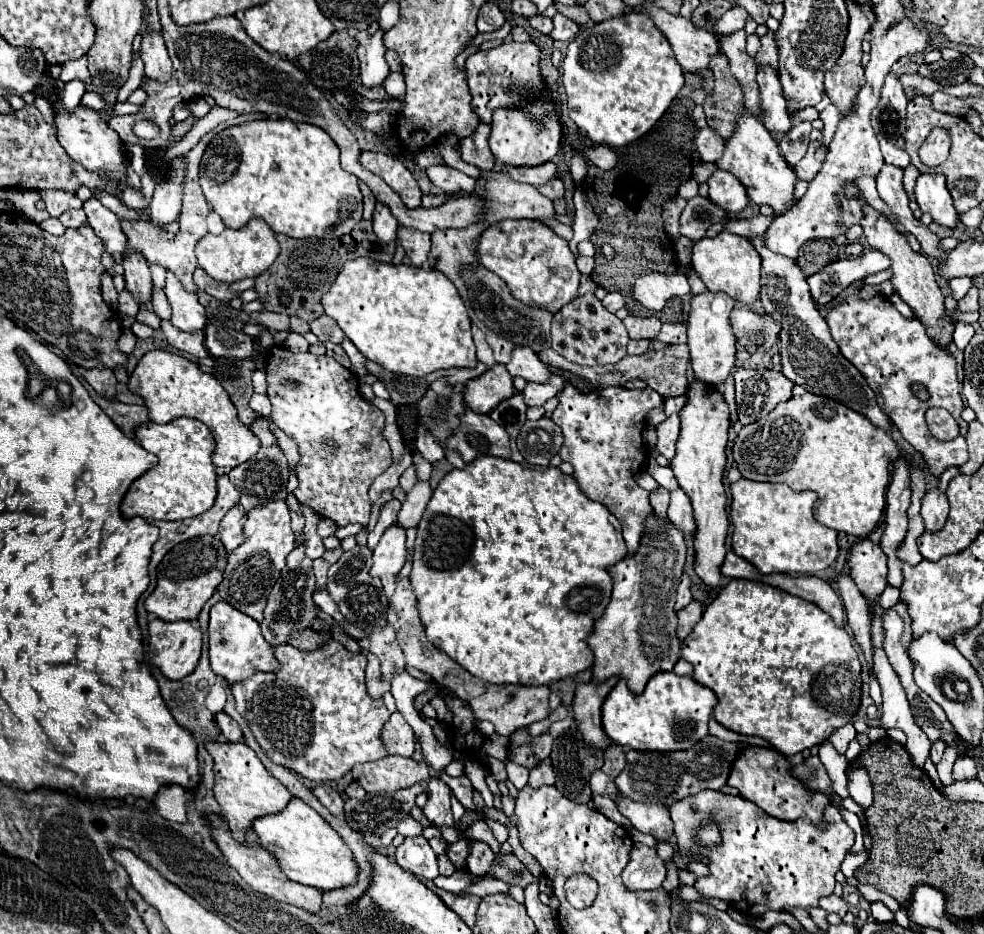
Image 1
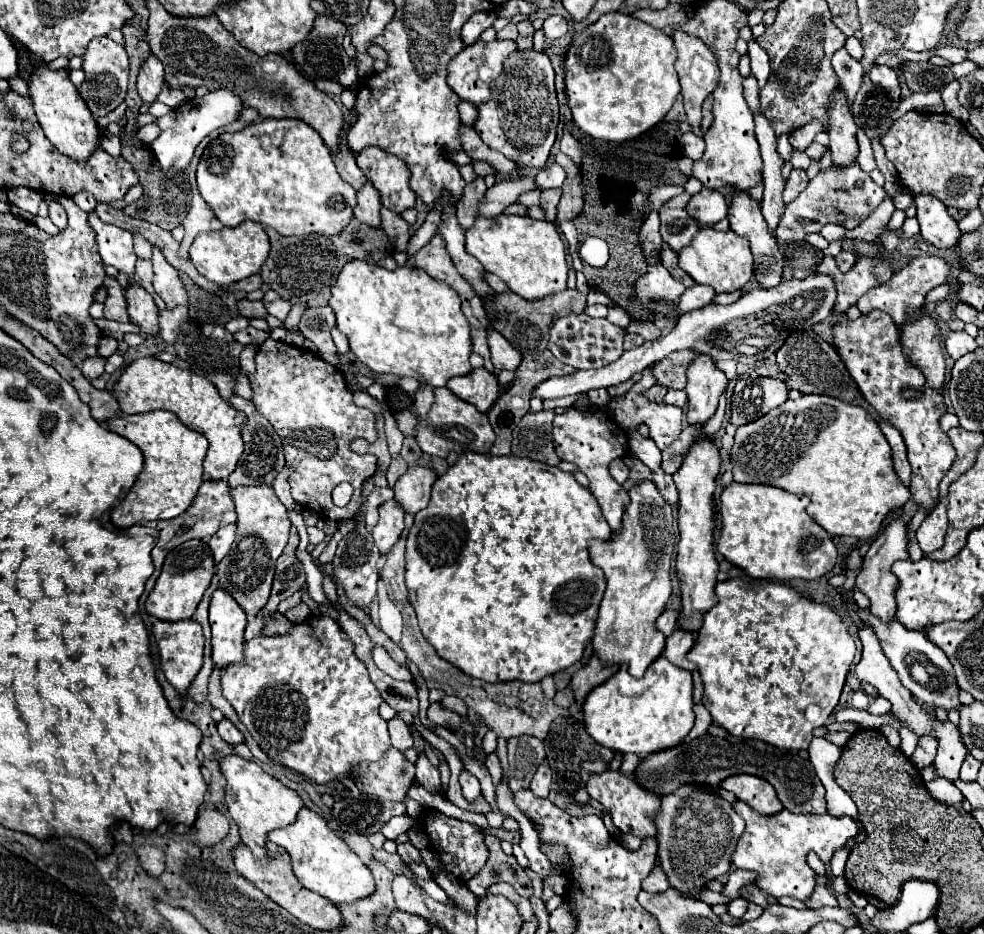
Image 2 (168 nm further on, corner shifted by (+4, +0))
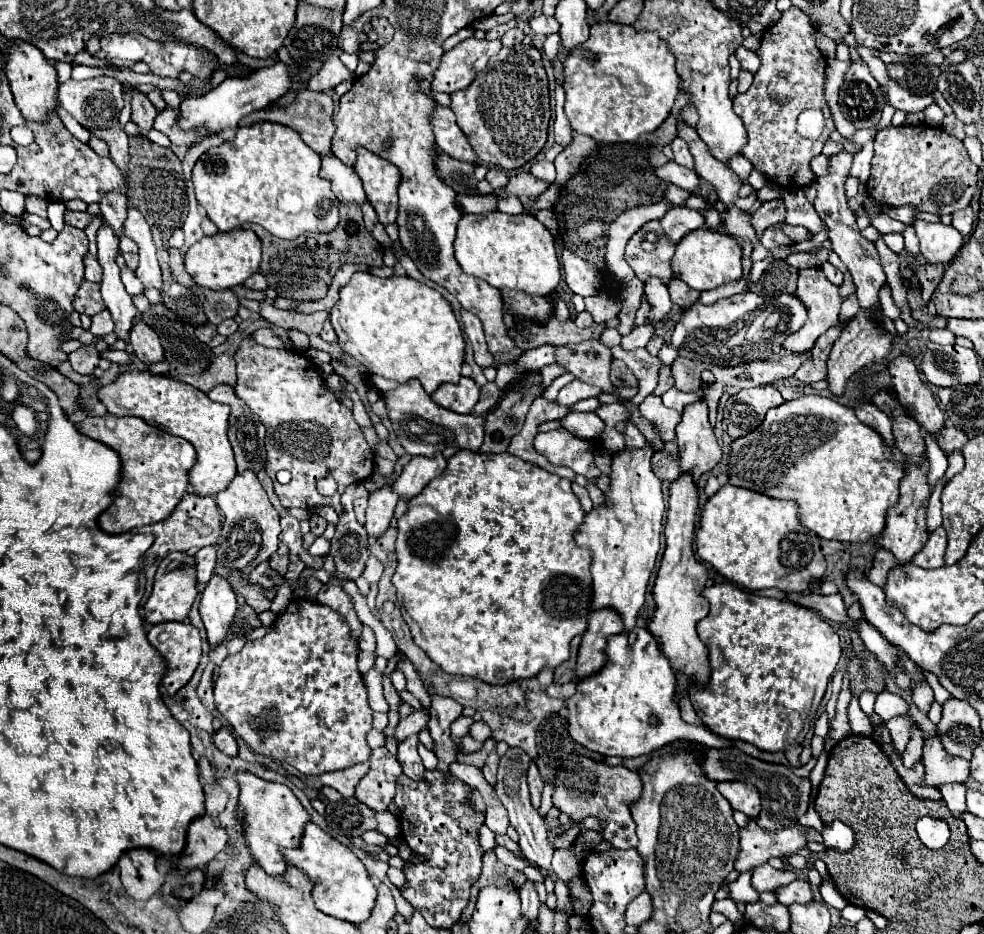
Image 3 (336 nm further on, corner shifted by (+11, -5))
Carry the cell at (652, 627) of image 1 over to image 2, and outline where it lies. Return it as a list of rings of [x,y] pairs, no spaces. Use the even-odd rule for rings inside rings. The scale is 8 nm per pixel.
[[[643,480],[629,490],[631,502],[623,512],[623,528],[609,540],[591,540],[589,556],[605,572],[607,590],[599,606],[593,648],[605,666],[629,662],[629,674],[641,678],[647,666],[663,654],[663,634],[655,630],[655,620],[671,596],[671,562],[675,550],[675,530],[671,504],[663,500],[653,480]]]

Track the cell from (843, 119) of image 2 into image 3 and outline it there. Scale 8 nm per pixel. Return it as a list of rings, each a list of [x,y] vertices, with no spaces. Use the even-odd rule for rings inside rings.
[[[842,149],[840,153],[830,157],[828,173],[822,177],[816,177],[816,181],[814,181],[814,187],[818,191],[818,195],[814,199],[814,209],[822,217],[822,221],[828,225],[828,239],[832,243],[832,251],[838,253],[838,257],[846,263],[850,275],[854,279],[860,307],[868,307],[872,313],[876,313],[878,319],[882,319],[882,315],[878,313],[878,309],[880,309],[878,291],[886,285],[886,275],[880,265],[880,257],[878,257],[874,243],[864,239],[864,235],[860,233],[860,229],[856,225],[856,215],[848,205],[848,197],[844,193],[844,183],[850,175],[850,167],[852,167],[852,155],[848,151]]]

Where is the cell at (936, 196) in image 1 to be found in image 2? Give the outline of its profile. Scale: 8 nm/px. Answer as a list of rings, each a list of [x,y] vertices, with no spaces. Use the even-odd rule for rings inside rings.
[[[929,194],[915,196],[913,200],[917,204],[921,238],[939,250],[953,248],[961,238],[961,230],[957,222],[947,214],[945,204],[939,204],[939,200]]]

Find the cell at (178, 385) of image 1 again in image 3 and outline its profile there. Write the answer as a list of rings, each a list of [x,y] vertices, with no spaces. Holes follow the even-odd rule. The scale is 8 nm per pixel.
[[[126,371],[114,383],[102,387],[98,391],[98,399],[106,405],[108,413],[116,417],[140,417],[156,427],[162,427],[170,435],[178,435],[190,441],[198,453],[198,459],[188,477],[198,495],[216,495],[218,491],[224,491],[224,487],[234,479],[236,461],[226,435],[230,409],[210,401],[204,391],[168,375],[154,375],[150,371]]]

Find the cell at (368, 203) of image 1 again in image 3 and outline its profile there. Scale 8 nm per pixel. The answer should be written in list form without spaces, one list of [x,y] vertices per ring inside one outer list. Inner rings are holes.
[[[308,89],[304,91],[298,91],[298,97],[292,105],[288,107],[272,107],[272,109],[264,109],[264,111],[256,111],[256,113],[250,113],[246,119],[250,123],[256,123],[256,121],[274,121],[274,123],[282,123],[282,125],[288,125],[292,127],[294,131],[300,133],[300,137],[318,153],[318,155],[328,155],[330,153],[330,141],[332,141],[332,135],[336,131],[334,123],[332,123],[332,109],[334,109],[334,103],[330,99],[330,95],[322,95],[322,93],[312,93]]]

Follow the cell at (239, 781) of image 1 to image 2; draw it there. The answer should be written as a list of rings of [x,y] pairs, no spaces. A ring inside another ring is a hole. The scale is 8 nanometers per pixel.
[[[227,756],[221,760],[221,772],[227,778],[227,788],[225,788],[225,802],[229,808],[231,818],[239,826],[239,834],[245,846],[253,850],[253,854],[263,860],[267,856],[267,834],[275,828],[283,828],[295,822],[297,812],[303,808],[303,800],[299,794],[267,772],[257,762],[243,760],[239,756]]]

